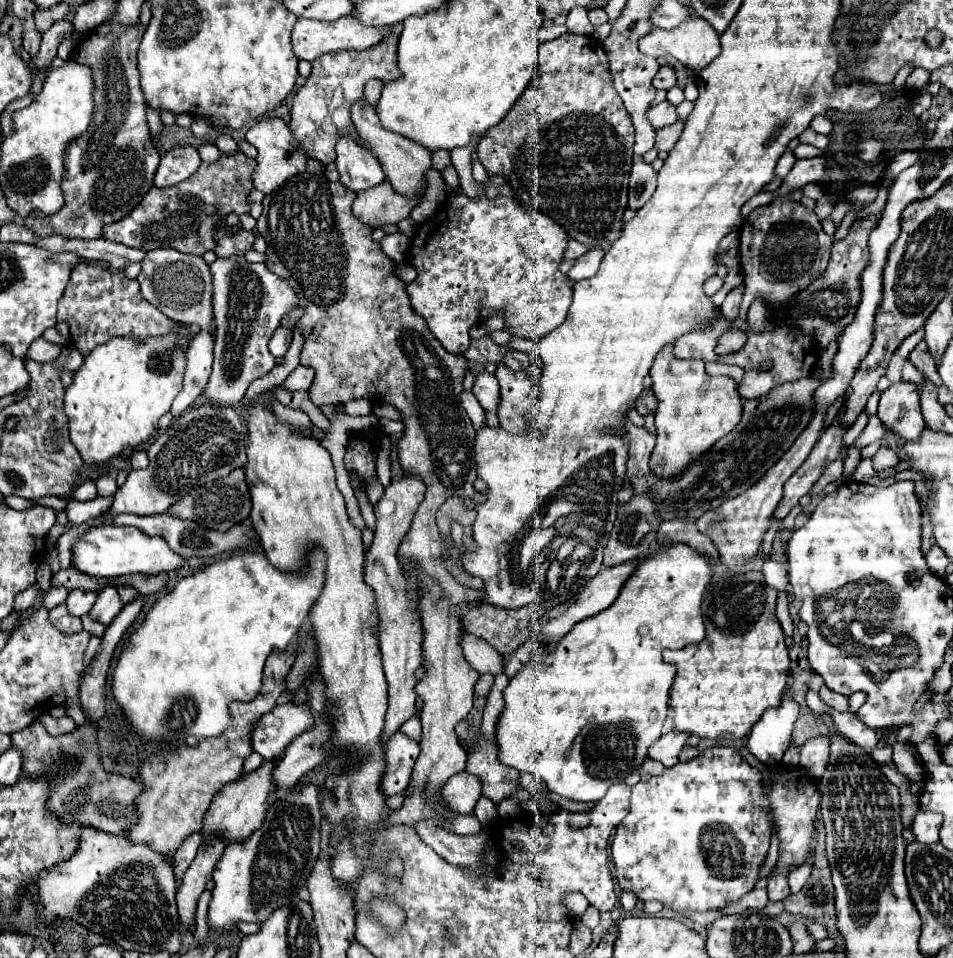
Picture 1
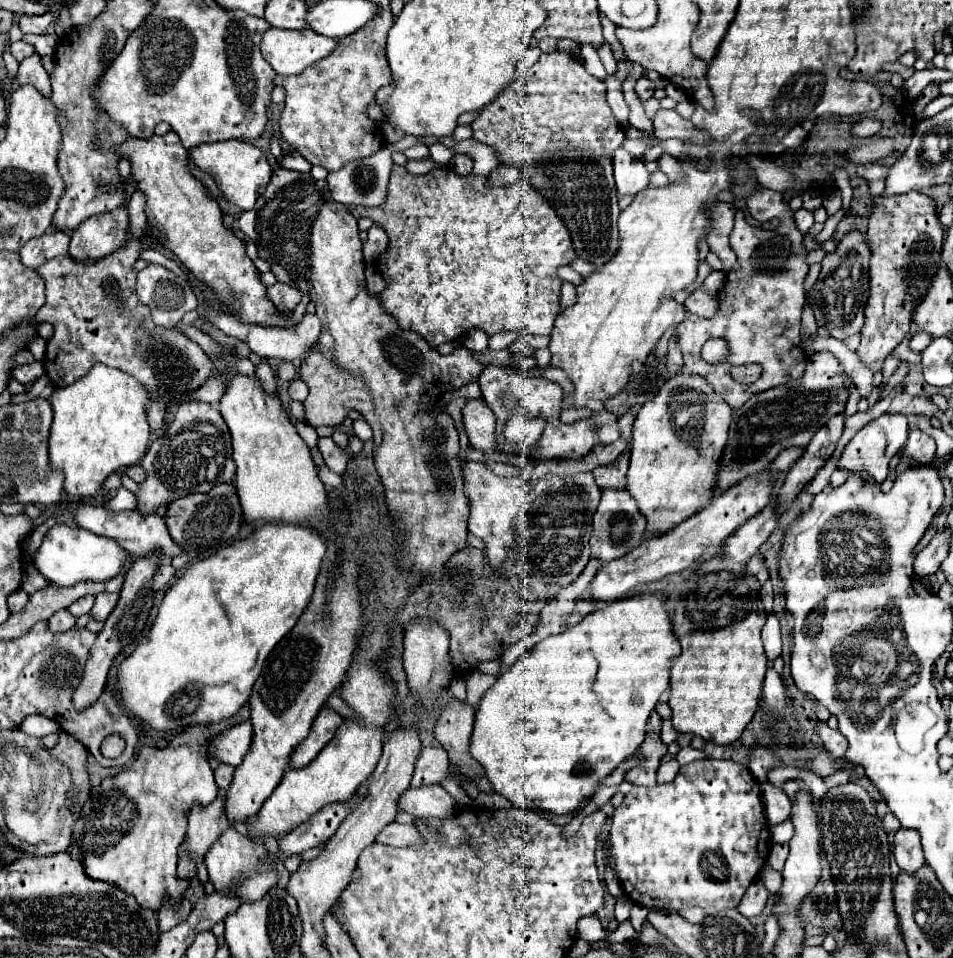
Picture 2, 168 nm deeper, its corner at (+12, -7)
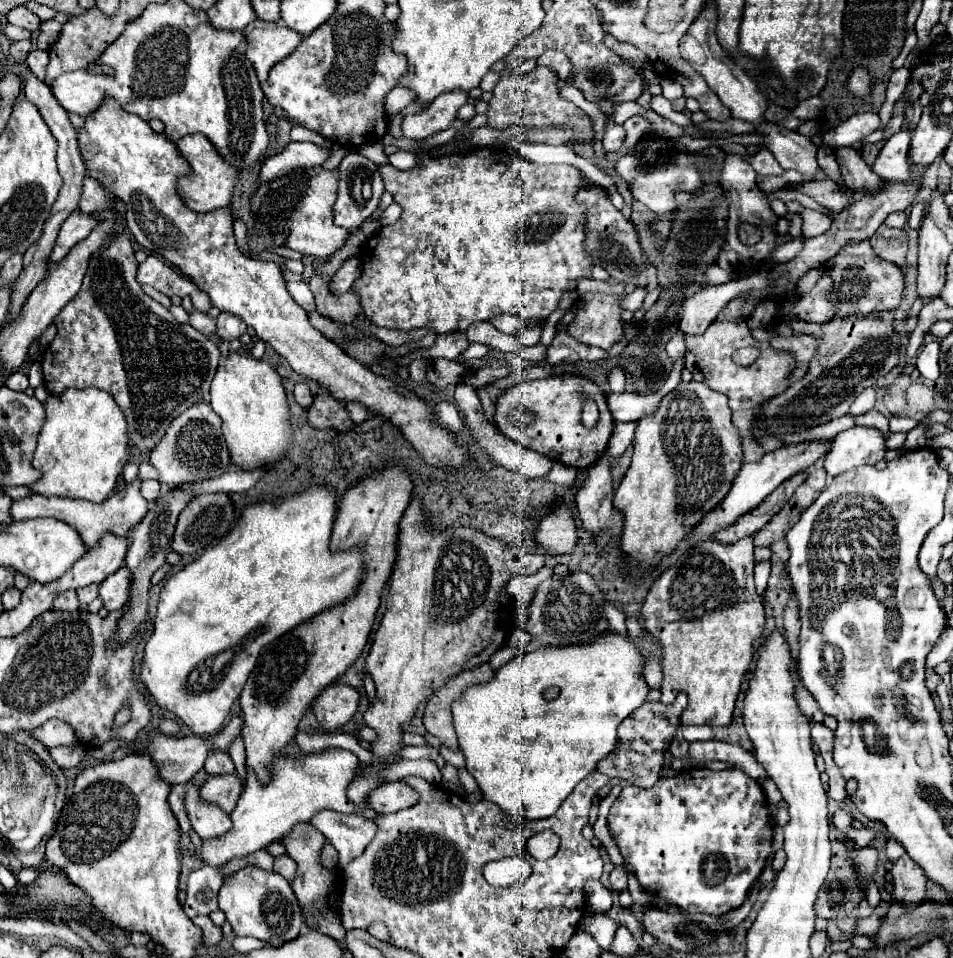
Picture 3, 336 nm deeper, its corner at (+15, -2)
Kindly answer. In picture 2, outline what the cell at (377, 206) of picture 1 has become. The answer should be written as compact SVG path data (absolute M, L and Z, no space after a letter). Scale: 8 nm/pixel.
M395 165L391 171L385 203L381 203L379 207L357 207L357 209L351 209L351 213L357 219L359 217L371 219L375 225L383 227L383 231L389 235L389 249L383 255L379 255L379 259L375 263L377 269L387 279L385 291L379 293L383 309L389 315L397 317L401 329L411 329L411 331L419 333L433 349L437 349L443 343L459 339L469 329L481 329L489 337L495 333L503 333L503 331L521 331L521 333L531 333L531 335L549 335L551 333L555 317L561 311L561 303L559 303L561 279L557 277L557 267L567 265L571 259L575 259L575 251L571 249L571 237L567 237L567 229L563 229L563 223L559 221L559 217L555 217L555 211L551 209L551 205L547 205L547 201L543 201L543 197L539 197L539 193L535 193L531 189L529 181L523 179L515 185L489 189L487 177L477 177L477 175L459 177L449 167L429 171L427 175L411 175L405 167Z

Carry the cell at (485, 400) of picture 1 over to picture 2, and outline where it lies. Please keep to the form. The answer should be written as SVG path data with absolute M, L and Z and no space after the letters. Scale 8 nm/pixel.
M481 397L467 401L463 407L463 421L473 447L481 449L483 453L495 451L495 415Z

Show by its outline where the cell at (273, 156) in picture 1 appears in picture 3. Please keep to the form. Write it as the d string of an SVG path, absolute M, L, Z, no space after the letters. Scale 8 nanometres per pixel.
M202 134L184 136L176 142L176 148L178 148L180 156L190 164L190 172L182 174L178 180L178 186L176 186L182 202L194 212L212 212L212 210L228 206L232 192L238 184L238 172L230 164L224 164L224 160L220 160L220 156L216 156L208 138Z

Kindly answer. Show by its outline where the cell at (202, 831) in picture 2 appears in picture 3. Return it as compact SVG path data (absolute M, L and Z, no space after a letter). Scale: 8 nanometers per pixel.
M236 772L210 776L206 780L206 784L202 784L202 788L200 788L200 796L204 800L220 804L220 808L224 808L228 814L236 806L240 794L242 794L242 780L238 778Z

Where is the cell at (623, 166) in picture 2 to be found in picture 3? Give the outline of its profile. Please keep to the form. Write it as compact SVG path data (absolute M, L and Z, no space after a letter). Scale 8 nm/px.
M606 122L606 134L602 136L602 146L604 150L618 150L624 142L624 126L616 122Z

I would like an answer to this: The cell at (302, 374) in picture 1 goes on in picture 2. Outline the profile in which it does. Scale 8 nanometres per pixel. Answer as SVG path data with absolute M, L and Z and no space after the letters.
M293 379L291 381L291 385L289 385L289 397L293 401L303 401L307 397L307 393L309 393L309 387L301 379Z

